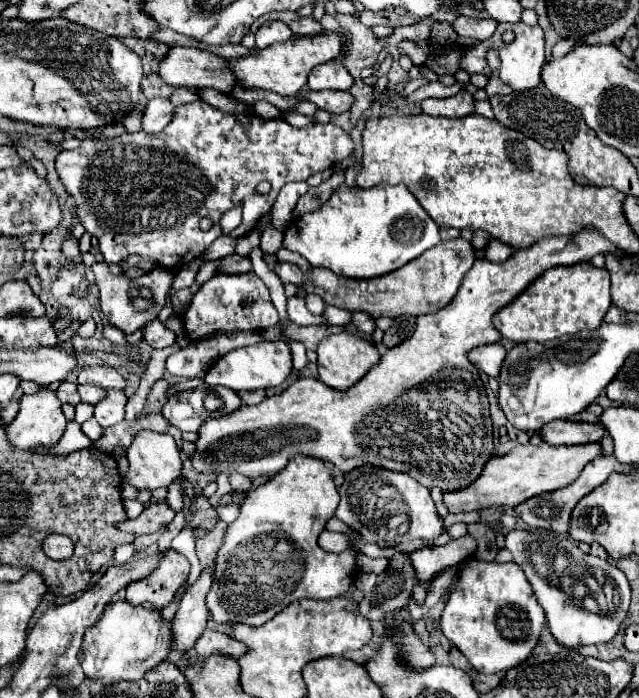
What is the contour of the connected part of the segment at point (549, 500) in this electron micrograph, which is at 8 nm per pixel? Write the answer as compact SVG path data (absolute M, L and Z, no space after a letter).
M596 458L582 470L580 478L574 484L560 488L556 492L534 496L524 504L516 506L514 512L530 528L542 528L552 530L556 534L564 534L568 530L570 512L576 506L576 502L600 484L602 484L602 458Z

